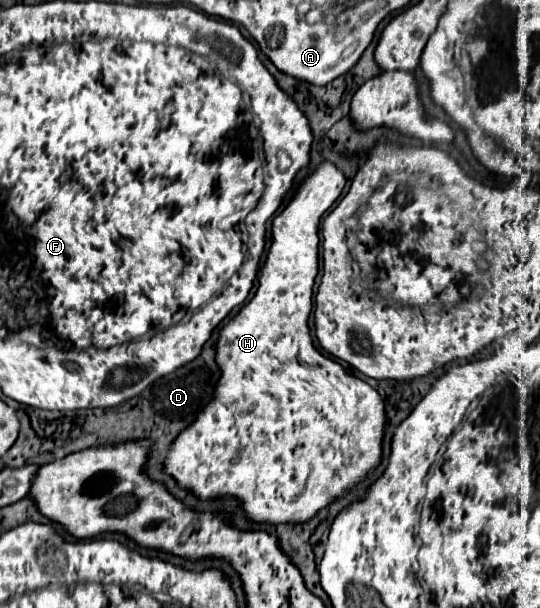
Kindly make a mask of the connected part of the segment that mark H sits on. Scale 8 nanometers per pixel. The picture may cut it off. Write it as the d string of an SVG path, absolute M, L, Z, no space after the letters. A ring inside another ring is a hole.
M321 161L315 171L311 171L297 187L283 211L279 211L273 219L273 231L271 231L271 247L267 251L267 259L263 263L263 269L259 273L259 287L253 295L253 299L239 309L239 313L219 331L219 337L215 341L215 361L221 369L219 383L215 385L215 395L211 397L211 403L203 407L203 411L197 415L195 423L187 425L171 443L167 449L167 459L163 461L163 471L171 475L177 485L185 491L191 491L197 499L201 501L213 501L219 497L235 497L241 503L241 509L245 511L245 517L255 523L269 523L269 525L279 525L279 523L307 523L311 521L321 509L325 509L329 503L333 503L337 497L341 497L345 491L353 491L361 481L369 477L369 473L381 463L381 443L385 435L385 411L383 411L383 399L379 399L379 393L365 381L357 379L355 375L349 375L339 363L327 359L321 355L311 341L309 325L307 319L311 315L311 297L313 297L313 281L317 275L317 257L319 257L319 219L321 215L333 205L333 201L341 195L341 189L345 185L345 175L335 167L333 161Z

